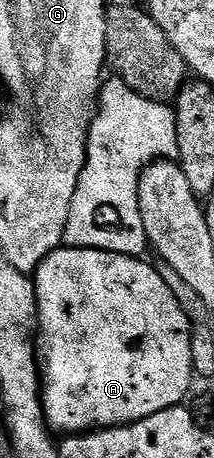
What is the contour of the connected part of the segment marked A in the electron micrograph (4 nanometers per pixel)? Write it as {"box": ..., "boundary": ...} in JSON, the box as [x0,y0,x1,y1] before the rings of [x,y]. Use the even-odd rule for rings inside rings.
{"box":[32,245,196,436],"boundary":[[[63,245],[53,250],[32,275],[34,294],[38,297],[38,316],[36,319],[37,345],[40,347],[40,378],[44,385],[42,391],[42,407],[46,410],[46,424],[51,431],[62,436],[85,434],[96,430],[109,430],[112,426],[130,426],[133,422],[144,420],[148,416],[156,416],[156,412],[164,412],[173,406],[181,406],[191,397],[190,385],[196,381],[193,364],[191,341],[191,325],[184,312],[172,296],[172,288],[160,276],[158,266],[149,266],[142,258],[133,258],[127,254],[113,254],[107,250],[92,248],[76,248]]]}

